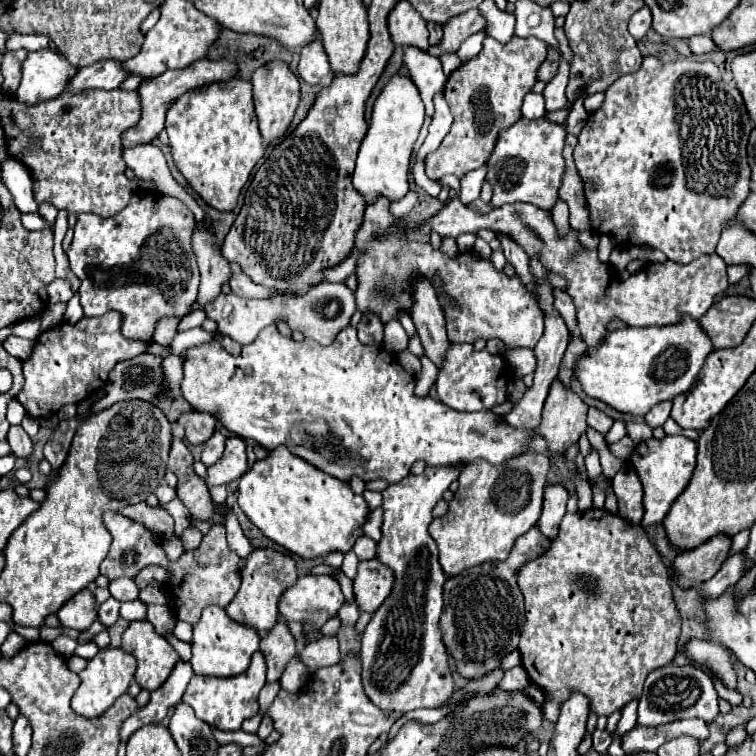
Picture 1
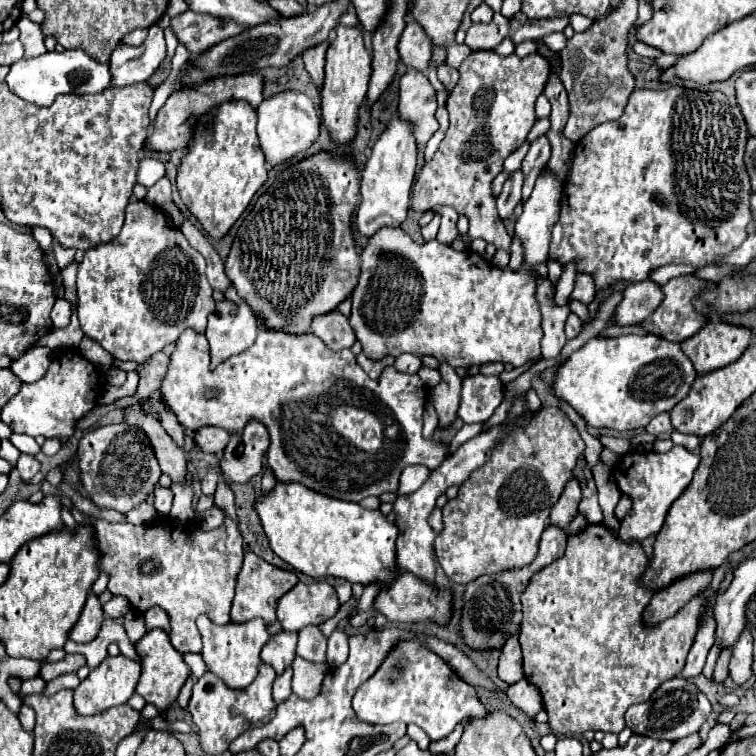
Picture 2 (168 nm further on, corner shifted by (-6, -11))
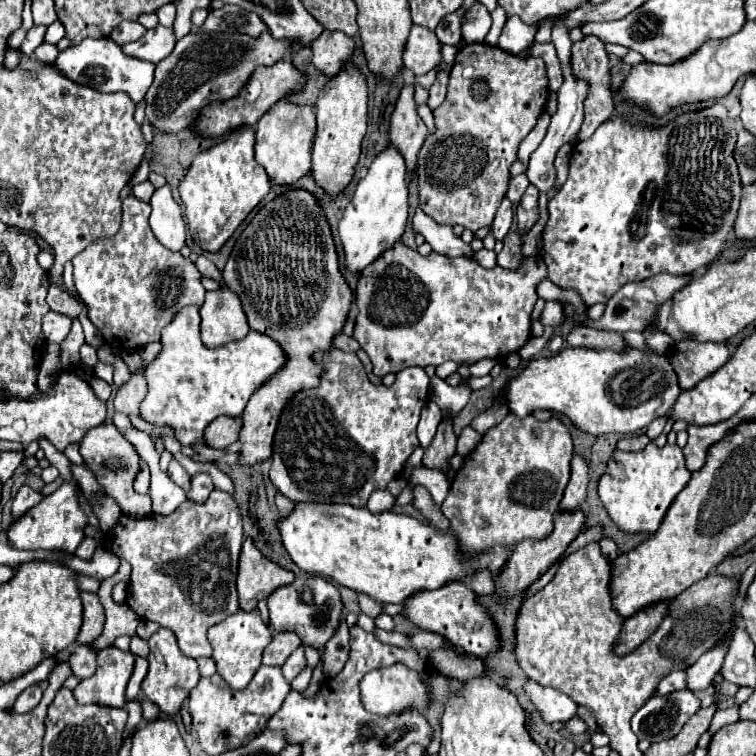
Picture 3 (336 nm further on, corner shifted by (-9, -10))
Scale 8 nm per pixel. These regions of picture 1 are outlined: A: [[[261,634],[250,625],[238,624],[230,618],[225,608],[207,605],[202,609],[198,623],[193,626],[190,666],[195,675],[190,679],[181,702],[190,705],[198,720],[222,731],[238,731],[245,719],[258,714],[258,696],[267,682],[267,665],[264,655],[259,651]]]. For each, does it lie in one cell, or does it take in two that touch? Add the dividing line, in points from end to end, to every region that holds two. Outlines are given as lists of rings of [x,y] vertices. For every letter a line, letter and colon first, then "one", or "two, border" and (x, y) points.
A: two, border (258, 651), (251, 655), (249, 665), (240, 674), (225, 677), (195, 675)

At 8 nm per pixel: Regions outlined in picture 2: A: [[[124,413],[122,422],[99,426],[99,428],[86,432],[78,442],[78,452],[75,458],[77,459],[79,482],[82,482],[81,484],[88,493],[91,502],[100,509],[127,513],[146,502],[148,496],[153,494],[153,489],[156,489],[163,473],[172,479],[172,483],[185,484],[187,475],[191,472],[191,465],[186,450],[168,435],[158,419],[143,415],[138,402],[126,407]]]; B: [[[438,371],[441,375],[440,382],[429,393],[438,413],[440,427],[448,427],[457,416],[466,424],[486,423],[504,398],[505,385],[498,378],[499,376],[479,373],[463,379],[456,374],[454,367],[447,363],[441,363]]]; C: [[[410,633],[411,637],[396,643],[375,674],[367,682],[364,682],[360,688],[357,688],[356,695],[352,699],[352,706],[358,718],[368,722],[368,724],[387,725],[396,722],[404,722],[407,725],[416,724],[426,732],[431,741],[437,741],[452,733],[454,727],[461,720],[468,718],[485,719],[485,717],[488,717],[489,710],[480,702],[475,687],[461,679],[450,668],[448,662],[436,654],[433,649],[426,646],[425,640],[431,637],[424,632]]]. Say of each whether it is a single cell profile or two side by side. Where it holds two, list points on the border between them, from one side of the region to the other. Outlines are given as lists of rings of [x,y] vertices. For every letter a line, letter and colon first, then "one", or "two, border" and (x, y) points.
A: two, border (122, 421), (136, 425), (144, 432), (162, 473)
B: two, border (463, 379), (460, 384), (457, 415)
C: one

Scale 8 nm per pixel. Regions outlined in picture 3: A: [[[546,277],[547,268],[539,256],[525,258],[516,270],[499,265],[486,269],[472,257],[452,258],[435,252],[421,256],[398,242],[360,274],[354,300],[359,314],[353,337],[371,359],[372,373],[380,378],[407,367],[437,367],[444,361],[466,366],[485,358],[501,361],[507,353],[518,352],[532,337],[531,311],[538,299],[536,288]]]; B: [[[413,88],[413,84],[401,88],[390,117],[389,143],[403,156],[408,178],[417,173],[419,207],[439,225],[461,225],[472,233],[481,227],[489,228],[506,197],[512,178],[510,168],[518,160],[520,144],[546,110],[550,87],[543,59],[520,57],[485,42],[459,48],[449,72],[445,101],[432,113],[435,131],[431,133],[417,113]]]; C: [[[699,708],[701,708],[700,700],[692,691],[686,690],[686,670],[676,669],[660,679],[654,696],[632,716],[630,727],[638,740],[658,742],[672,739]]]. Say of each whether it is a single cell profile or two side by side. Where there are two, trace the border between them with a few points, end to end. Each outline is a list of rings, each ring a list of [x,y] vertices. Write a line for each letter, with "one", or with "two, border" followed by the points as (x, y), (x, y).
A: one
B: two, border (428, 132), (416, 155), (416, 171)
C: two, border (685, 689), (674, 690), (664, 695), (654, 695)

